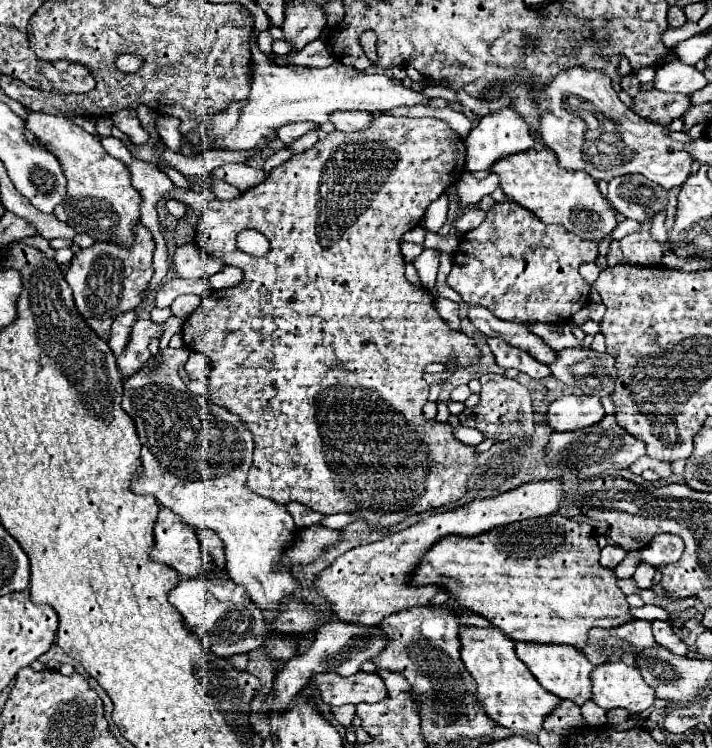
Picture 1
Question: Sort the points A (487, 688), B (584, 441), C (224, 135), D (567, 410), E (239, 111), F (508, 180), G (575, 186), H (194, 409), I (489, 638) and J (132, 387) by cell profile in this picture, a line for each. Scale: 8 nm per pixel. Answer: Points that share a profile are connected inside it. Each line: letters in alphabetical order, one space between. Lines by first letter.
A I
B
C E
D
F G
H J

